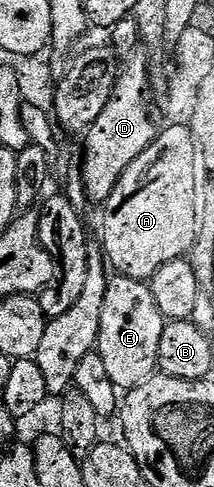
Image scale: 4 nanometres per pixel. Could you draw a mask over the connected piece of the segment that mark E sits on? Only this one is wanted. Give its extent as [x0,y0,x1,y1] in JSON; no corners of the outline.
[96,274,168,389]

